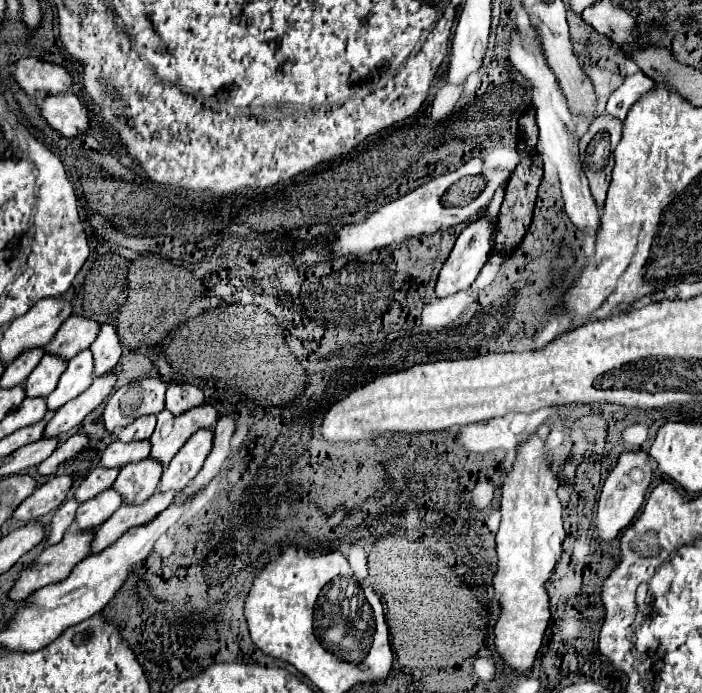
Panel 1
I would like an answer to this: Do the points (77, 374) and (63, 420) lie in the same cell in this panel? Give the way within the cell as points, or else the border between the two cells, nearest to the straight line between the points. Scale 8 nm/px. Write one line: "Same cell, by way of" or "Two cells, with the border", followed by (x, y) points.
Two cells, with the border (57, 410), (68, 403), (68, 401), (78, 397), (80, 393), (86, 391), (92, 385), (95, 376)

